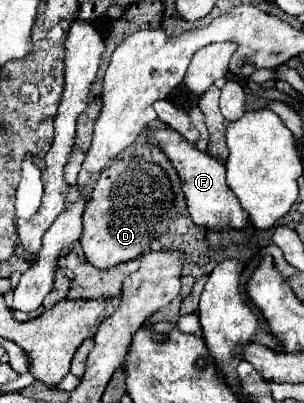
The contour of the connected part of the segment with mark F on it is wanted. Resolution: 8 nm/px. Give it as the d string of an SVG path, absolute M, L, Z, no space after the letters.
M147 129L147 143L151 147L157 147L163 151L173 167L179 173L181 179L181 191L187 201L189 215L195 225L205 225L207 229L223 229L223 227L233 227L233 229L243 229L243 225L249 225L247 213L241 209L241 203L237 201L235 193L229 189L225 181L225 163L211 157L205 151L199 151L193 143L185 141L177 131L173 129Z

